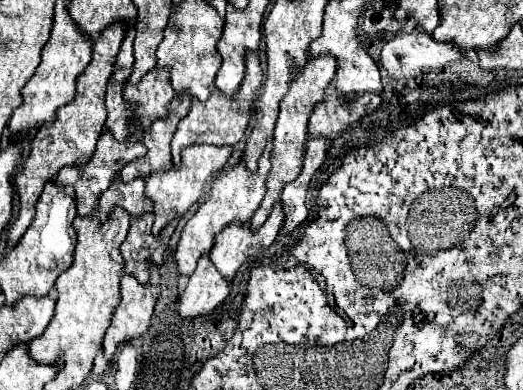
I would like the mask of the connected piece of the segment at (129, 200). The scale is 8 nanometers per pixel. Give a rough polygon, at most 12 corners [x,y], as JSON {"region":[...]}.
{"region":[[118,177],[98,199],[100,219],[120,205],[132,217],[152,211],[144,179]]}

